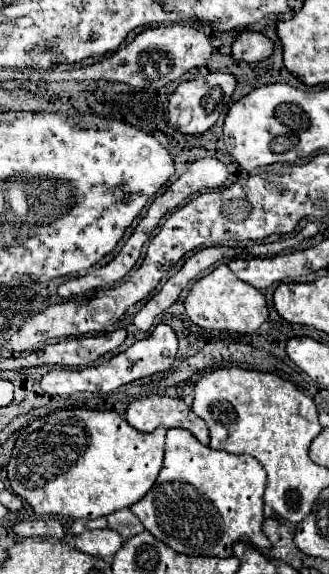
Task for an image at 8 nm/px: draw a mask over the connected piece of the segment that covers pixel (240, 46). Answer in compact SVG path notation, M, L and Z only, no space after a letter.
M243 31L235 43L233 43L233 59L235 61L245 61L245 63L255 63L263 61L273 53L273 43L255 31Z

